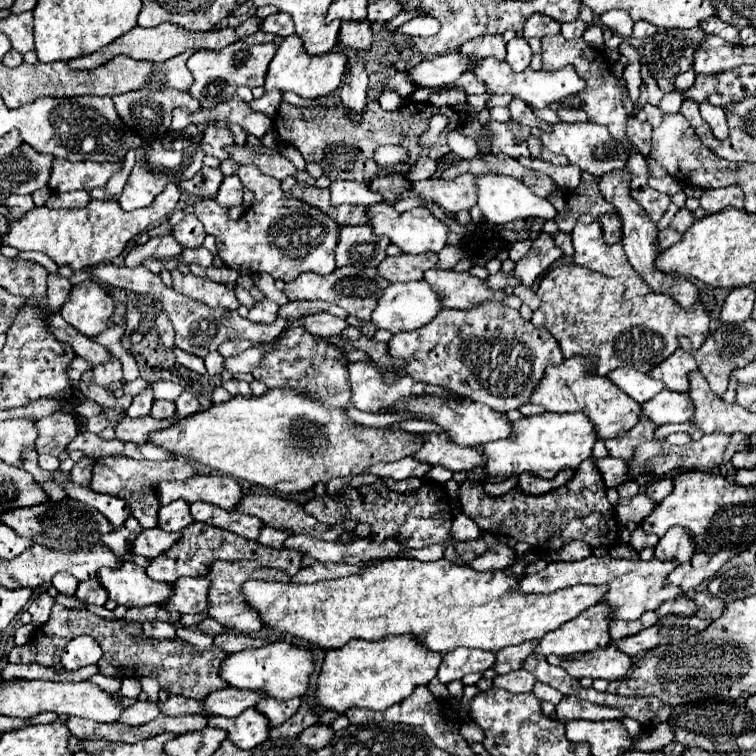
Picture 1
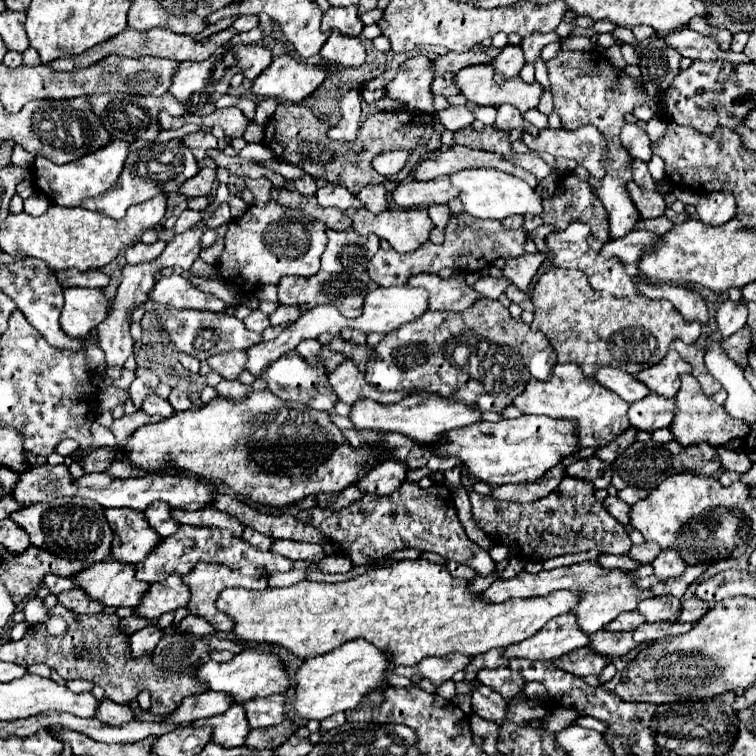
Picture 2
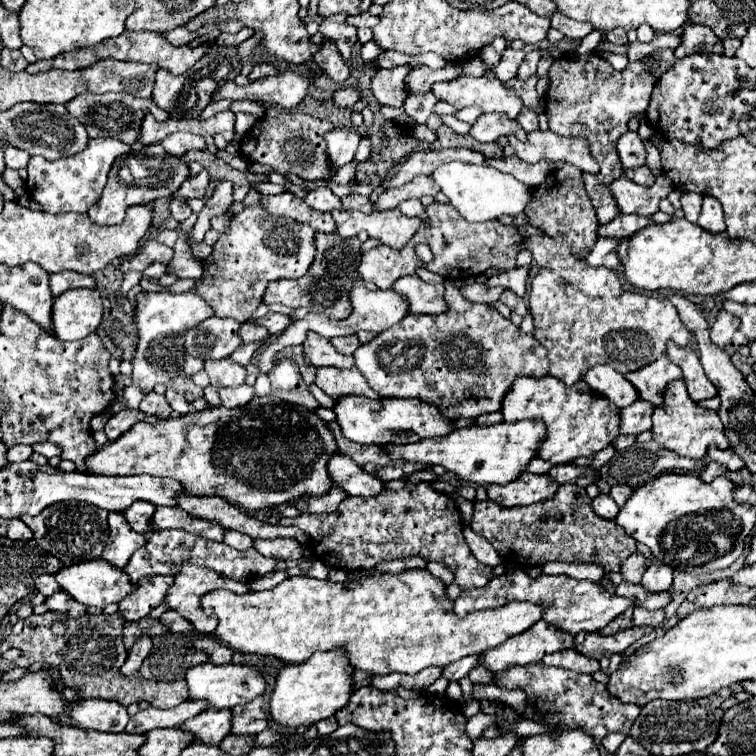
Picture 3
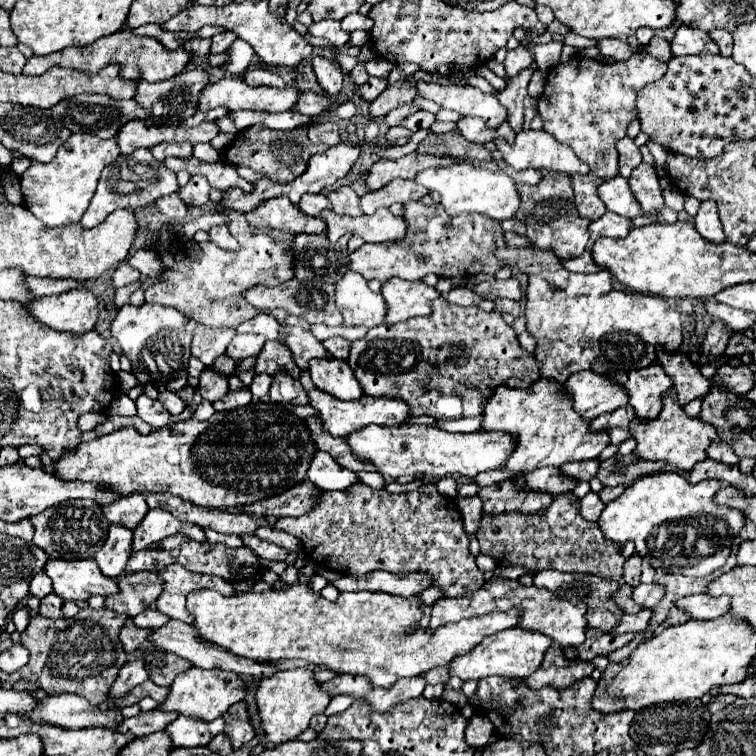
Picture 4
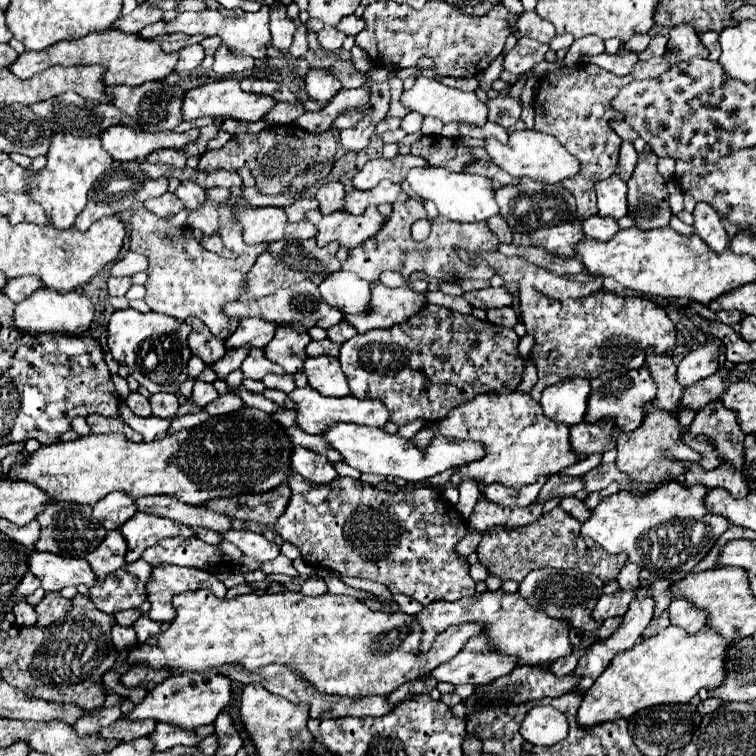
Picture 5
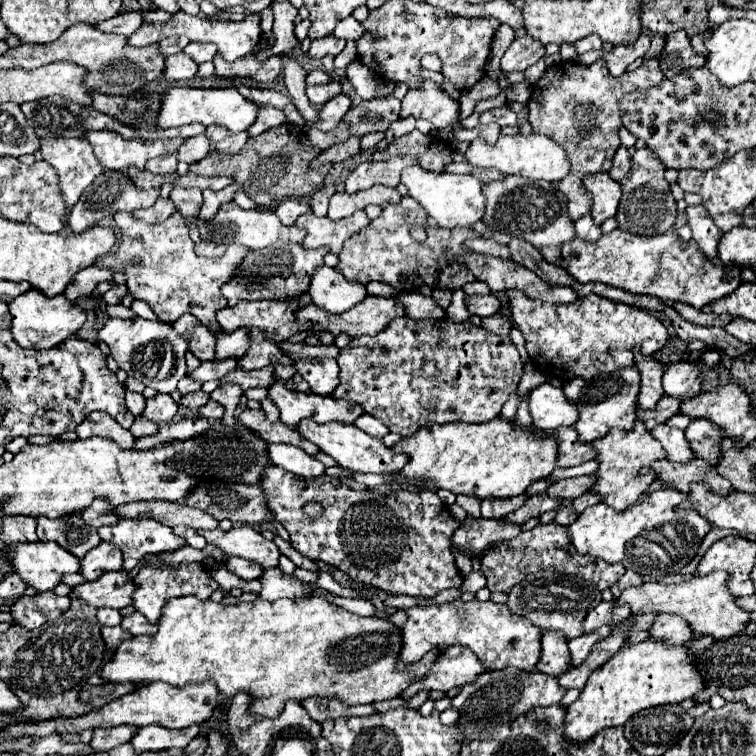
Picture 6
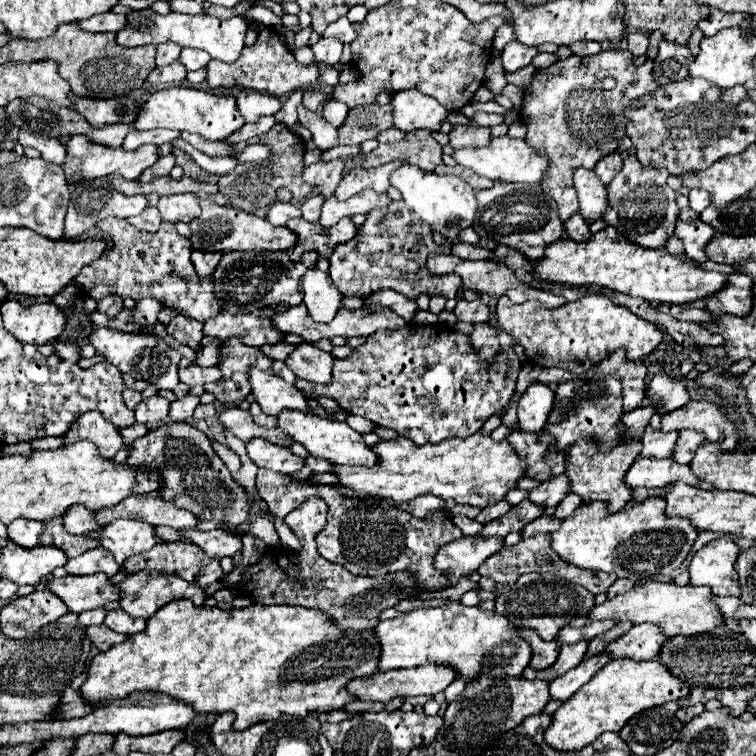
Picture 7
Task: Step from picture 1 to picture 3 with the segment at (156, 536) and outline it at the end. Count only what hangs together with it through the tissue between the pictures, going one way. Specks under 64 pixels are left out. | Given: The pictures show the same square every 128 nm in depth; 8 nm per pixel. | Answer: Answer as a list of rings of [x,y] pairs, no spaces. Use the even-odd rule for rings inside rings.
[[[110,512],[108,514],[108,526],[110,526],[110,542],[102,552],[102,558],[110,562],[114,568],[124,568],[136,552],[136,548],[142,548],[146,544],[144,534],[138,534],[130,528],[124,512]]]

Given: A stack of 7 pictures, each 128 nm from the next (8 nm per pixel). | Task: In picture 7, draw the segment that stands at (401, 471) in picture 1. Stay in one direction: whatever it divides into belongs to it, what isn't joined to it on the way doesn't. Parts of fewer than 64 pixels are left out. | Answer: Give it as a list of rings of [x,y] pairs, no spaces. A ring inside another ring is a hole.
[[[264,438],[250,440],[246,448],[258,468],[268,468],[284,474],[298,474],[304,468],[304,458],[292,454],[290,448],[276,446]]]

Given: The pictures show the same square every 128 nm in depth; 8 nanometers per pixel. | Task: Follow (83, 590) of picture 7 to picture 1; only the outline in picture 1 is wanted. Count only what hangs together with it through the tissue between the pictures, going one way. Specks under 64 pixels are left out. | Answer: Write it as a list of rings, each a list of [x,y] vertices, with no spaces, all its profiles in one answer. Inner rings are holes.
[[[180,578],[172,584],[176,588],[172,600],[168,604],[162,604],[170,612],[182,612],[182,614],[196,614],[208,610],[208,578]]]

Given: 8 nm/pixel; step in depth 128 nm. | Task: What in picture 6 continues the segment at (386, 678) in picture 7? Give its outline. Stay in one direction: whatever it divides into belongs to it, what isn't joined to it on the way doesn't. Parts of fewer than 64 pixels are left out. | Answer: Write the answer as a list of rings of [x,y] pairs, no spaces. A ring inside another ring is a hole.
[[[450,646],[444,650],[442,658],[434,662],[432,670],[404,690],[402,698],[412,698],[418,690],[442,690],[448,692],[452,688],[462,688],[474,682],[480,674],[488,672],[488,668],[478,660],[478,656],[464,646]]]

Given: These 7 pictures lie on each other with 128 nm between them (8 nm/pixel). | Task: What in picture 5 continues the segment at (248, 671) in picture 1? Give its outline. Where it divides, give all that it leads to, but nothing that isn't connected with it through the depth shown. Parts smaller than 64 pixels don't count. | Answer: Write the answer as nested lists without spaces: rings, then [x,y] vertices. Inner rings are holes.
[[[184,672],[174,674],[162,684],[158,684],[154,690],[148,692],[142,704],[138,704],[128,718],[132,720],[144,720],[144,718],[156,718],[160,722],[168,724],[180,724],[180,728],[198,728],[212,724],[218,714],[226,708],[232,696],[232,682],[224,678],[218,672]]]

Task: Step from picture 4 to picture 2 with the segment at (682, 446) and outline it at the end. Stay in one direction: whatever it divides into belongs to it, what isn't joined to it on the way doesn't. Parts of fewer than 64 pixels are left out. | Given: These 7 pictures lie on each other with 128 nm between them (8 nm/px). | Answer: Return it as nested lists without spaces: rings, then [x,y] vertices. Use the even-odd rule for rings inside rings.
[[[688,374],[682,380],[680,392],[676,394],[676,418],[670,424],[670,430],[674,434],[674,438],[682,444],[682,446],[690,446],[690,444],[700,444],[700,442],[708,442],[712,446],[724,446],[734,438],[744,438],[750,432],[750,426],[744,420],[732,418],[720,404],[716,404],[710,396],[706,396],[698,384],[698,380]]]

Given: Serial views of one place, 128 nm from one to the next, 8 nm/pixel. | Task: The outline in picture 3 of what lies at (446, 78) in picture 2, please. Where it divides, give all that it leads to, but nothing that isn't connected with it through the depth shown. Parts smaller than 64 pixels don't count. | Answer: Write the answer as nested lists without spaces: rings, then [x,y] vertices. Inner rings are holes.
[[[434,92],[412,94],[404,102],[404,110],[416,124],[426,124],[426,120],[432,114],[432,108],[434,108],[436,102],[438,102],[438,96],[434,96]]]

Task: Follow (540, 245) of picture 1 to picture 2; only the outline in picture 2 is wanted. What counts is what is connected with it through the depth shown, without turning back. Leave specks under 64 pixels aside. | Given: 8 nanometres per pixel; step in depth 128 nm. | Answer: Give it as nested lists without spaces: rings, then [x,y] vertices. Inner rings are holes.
[[[536,252],[536,254],[522,254],[516,260],[508,260],[504,266],[504,276],[516,284],[520,290],[528,290],[534,274],[538,272],[538,268],[542,266],[542,262],[546,260],[544,252]]]

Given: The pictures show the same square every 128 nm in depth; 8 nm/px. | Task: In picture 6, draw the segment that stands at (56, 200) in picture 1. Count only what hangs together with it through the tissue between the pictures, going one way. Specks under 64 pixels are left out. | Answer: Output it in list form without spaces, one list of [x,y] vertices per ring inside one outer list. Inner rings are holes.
[[[106,170],[102,172],[86,190],[84,196],[80,196],[76,208],[72,210],[72,216],[68,216],[70,220],[70,230],[72,232],[84,232],[86,228],[96,226],[104,216],[108,214],[116,214],[120,210],[128,210],[134,212],[138,208],[148,208],[152,206],[156,200],[160,198],[160,188],[150,188],[150,190],[142,190],[138,186],[132,184],[132,180],[126,176],[126,172],[122,170]]]

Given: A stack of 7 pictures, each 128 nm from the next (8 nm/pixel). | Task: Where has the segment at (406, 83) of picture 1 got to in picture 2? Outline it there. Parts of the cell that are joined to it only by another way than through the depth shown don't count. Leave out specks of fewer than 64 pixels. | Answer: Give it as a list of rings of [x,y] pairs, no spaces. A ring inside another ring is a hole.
[[[386,70],[382,76],[370,80],[370,82],[366,84],[366,90],[362,90],[362,98],[364,98],[368,104],[386,98],[386,86],[394,80],[394,76],[396,76],[396,70]]]

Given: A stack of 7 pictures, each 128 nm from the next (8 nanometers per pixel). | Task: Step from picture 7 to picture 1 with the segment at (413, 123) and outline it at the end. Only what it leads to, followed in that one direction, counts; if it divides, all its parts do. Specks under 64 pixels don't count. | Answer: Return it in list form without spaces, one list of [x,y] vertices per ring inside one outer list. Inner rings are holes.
[[[484,58],[476,68],[474,74],[486,82],[486,90],[490,94],[512,94],[516,98],[522,98],[526,104],[530,104],[534,110],[546,108],[552,102],[558,102],[570,94],[582,92],[586,88],[586,82],[576,74],[574,66],[568,64],[560,70],[532,70],[526,68],[522,72],[514,72],[508,62],[500,62],[496,58]]]

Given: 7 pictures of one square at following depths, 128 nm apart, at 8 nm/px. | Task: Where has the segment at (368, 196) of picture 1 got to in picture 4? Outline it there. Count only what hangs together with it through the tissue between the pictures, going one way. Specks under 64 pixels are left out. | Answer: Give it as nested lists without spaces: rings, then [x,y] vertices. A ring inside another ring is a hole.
[[[304,194],[298,208],[308,216],[320,216],[324,208],[330,208],[330,200],[324,194]]]

